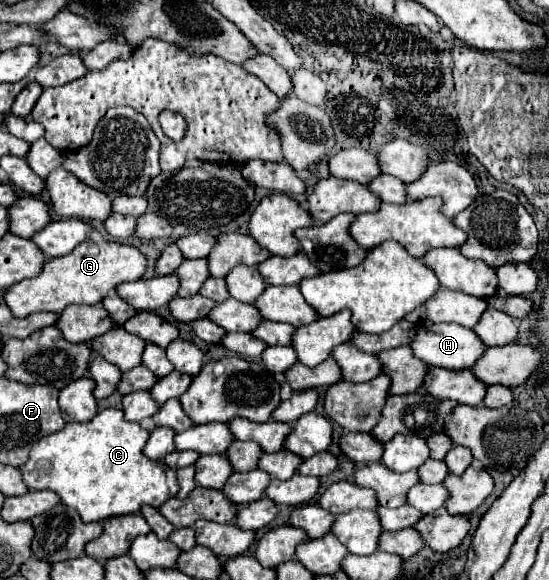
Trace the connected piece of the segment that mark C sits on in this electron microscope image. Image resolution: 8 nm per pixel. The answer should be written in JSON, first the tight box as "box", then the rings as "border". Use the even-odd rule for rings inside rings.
{"box":[21,408,179,522],"border":[[[107,408],[89,422],[71,422],[65,424],[63,430],[39,438],[39,442],[35,442],[35,446],[31,448],[29,460],[25,462],[21,476],[29,488],[53,490],[61,498],[61,504],[79,512],[83,522],[101,522],[109,516],[139,512],[143,504],[159,508],[167,498],[175,496],[179,488],[175,484],[175,470],[165,466],[165,462],[161,466],[161,462],[143,456],[143,446],[147,438],[149,432],[135,422],[127,422],[123,418],[123,410]]]}

